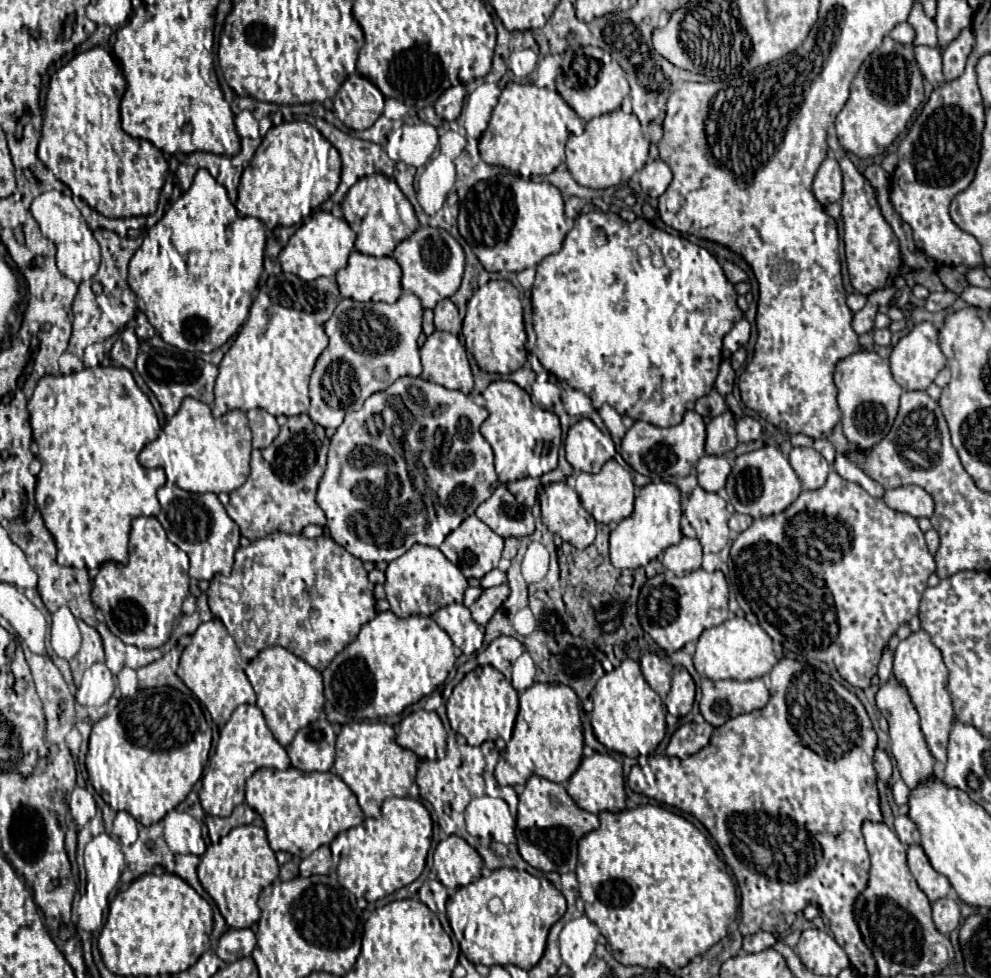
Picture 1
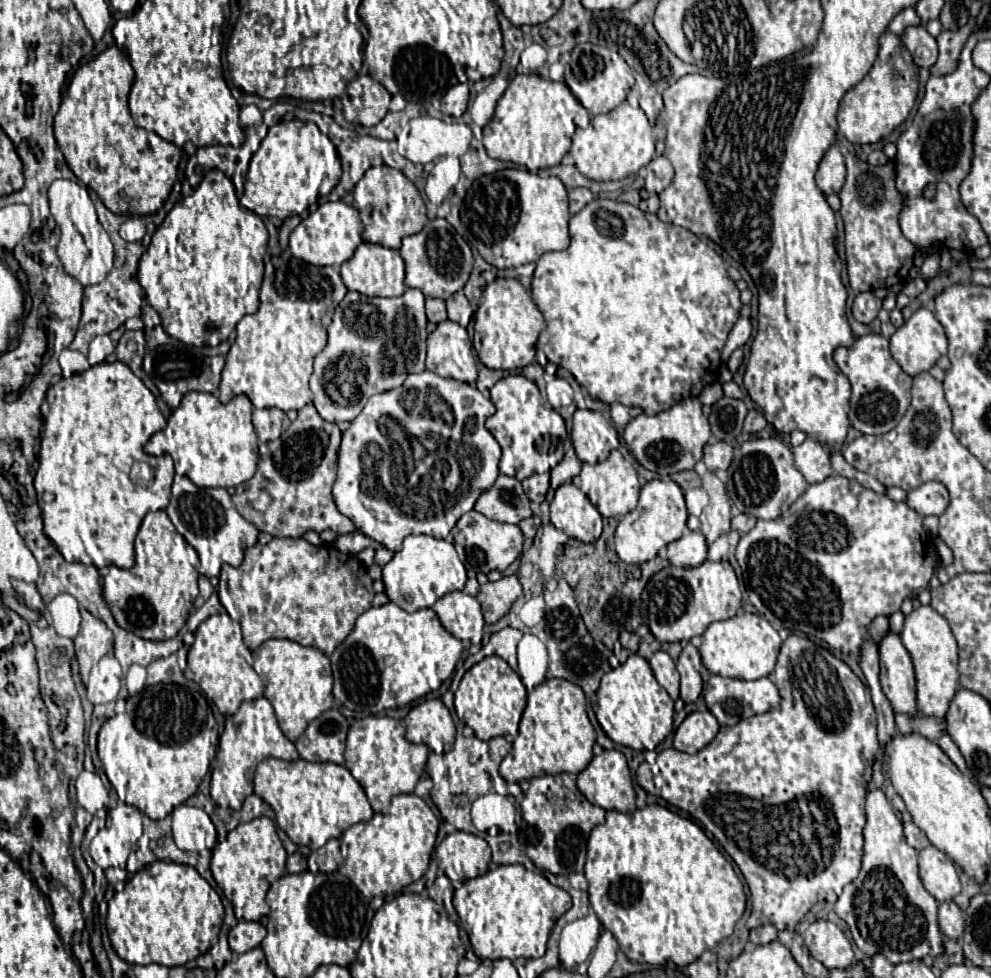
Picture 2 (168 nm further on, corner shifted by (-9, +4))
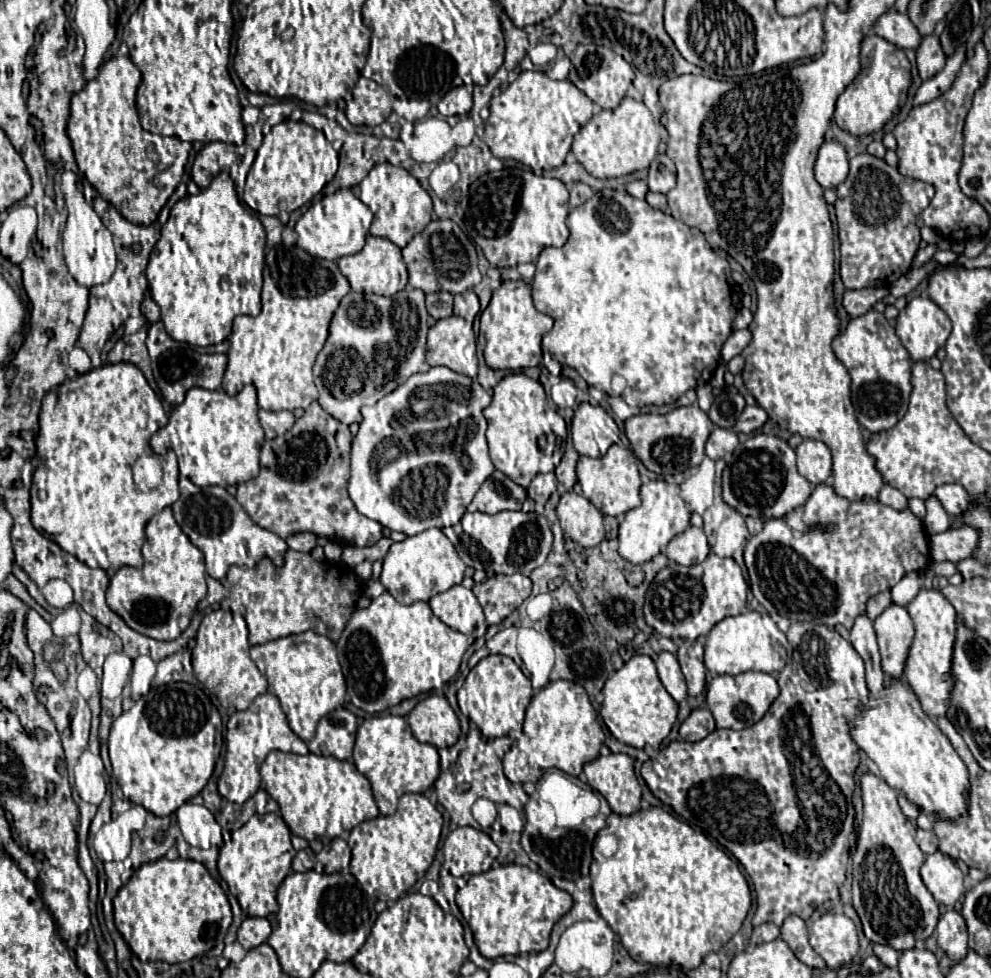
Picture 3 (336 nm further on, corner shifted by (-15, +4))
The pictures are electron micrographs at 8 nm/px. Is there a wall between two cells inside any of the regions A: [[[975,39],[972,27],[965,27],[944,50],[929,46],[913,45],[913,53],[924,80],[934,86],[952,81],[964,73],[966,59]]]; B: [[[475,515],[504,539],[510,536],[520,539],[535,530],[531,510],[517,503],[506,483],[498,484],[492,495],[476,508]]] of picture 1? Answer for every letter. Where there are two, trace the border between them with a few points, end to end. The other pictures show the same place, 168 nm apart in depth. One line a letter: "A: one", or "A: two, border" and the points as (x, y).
A: two, border (941, 50), (941, 72), (945, 80)
B: one

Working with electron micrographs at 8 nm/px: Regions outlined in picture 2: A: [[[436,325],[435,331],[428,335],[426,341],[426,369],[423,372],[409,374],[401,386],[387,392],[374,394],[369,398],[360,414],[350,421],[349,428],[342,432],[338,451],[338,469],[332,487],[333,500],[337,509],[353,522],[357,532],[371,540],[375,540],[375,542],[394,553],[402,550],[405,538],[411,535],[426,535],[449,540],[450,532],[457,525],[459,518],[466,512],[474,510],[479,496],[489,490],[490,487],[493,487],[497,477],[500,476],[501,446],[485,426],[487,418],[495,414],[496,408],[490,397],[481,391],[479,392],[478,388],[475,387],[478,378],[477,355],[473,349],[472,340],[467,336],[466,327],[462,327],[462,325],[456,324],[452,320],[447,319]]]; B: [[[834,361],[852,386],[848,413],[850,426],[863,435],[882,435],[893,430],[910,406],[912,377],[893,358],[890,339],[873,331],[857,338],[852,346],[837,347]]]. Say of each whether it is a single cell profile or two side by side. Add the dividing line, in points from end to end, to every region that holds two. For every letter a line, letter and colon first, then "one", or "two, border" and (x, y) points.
A: two, border (425, 369), (429, 369), (443, 377), (465, 381), (474, 387)
B: one

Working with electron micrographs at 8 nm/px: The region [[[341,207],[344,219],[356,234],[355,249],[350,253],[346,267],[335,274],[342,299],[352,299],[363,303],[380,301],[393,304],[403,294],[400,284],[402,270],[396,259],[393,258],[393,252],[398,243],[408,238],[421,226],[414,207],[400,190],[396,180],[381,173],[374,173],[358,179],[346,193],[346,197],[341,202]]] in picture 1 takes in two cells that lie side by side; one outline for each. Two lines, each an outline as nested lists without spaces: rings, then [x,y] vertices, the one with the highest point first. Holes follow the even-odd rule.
[[[381,173],[358,179],[346,193],[341,207],[344,219],[356,234],[355,250],[369,256],[393,257],[397,244],[421,226],[414,207],[396,180]]]
[[[355,250],[350,253],[346,267],[335,274],[336,283],[342,299],[352,299],[358,302],[371,301],[393,304],[403,294],[401,282],[402,270],[393,257],[369,256]]]

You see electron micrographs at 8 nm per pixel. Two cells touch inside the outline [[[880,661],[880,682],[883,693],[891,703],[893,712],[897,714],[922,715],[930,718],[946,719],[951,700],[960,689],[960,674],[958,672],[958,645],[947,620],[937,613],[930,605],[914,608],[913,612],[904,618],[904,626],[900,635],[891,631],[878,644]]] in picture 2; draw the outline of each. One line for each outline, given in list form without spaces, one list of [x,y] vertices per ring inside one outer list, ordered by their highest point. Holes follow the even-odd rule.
[[[921,605],[904,618],[900,637],[914,667],[920,713],[926,717],[945,720],[950,702],[960,689],[958,645],[947,620],[930,605]]]
[[[891,631],[885,633],[878,644],[878,654],[881,687],[895,715],[920,714],[914,667],[900,635]]]

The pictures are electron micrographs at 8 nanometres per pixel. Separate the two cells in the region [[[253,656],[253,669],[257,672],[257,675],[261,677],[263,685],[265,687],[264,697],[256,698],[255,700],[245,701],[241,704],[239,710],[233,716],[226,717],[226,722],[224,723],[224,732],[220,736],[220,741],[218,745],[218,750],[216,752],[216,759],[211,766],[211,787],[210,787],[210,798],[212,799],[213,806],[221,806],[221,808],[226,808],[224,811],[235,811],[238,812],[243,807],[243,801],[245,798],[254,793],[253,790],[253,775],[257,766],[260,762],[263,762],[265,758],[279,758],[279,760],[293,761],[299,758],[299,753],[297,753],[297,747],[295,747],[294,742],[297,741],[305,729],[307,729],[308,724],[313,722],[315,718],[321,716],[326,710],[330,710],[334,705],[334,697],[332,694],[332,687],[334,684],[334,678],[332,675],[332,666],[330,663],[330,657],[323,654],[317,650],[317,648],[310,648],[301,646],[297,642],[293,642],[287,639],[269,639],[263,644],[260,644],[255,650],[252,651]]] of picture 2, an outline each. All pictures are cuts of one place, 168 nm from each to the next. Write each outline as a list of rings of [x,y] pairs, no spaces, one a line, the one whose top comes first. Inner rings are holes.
[[[269,639],[252,651],[253,669],[265,687],[264,697],[271,702],[279,728],[291,742],[297,741],[308,724],[334,705],[334,678],[330,657],[287,639]]]
[[[256,698],[255,700],[245,701],[241,704],[239,710],[233,716],[226,717],[224,723],[224,732],[220,736],[216,759],[211,766],[211,787],[210,798],[213,806],[221,806],[226,808],[224,811],[238,812],[243,807],[245,798],[254,793],[253,790],[253,775],[260,762],[265,758],[279,758],[279,760],[293,761],[299,758],[297,747],[294,742],[285,737],[281,728],[279,728],[278,720],[275,716],[275,711],[271,702],[267,698]]]

